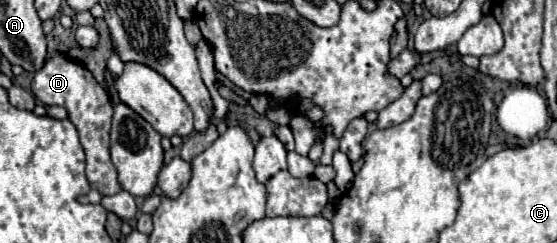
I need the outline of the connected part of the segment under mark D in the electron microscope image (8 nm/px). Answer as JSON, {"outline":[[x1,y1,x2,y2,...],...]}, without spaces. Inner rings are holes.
{"outline":[[54,51,50,59,46,59,44,67,34,75,31,91,46,107,62,105,68,111,68,119,74,123,80,135,80,143,86,153,86,177,92,189,98,189,102,195,114,195,120,191,118,171,110,161,110,121,112,121,112,103,108,93,96,83,92,73,80,63,68,59,62,51]]}

